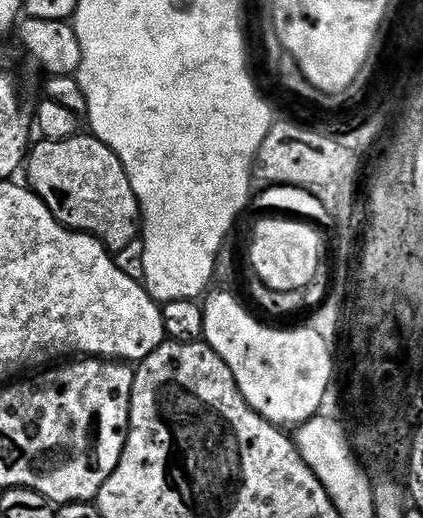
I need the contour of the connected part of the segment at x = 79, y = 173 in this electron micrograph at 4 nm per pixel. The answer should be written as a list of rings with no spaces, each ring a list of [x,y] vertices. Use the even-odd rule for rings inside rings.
[[[79,133],[64,141],[42,139],[35,142],[24,164],[25,175],[30,190],[42,198],[44,205],[48,205],[65,227],[94,236],[111,253],[119,253],[133,243],[135,246],[142,222],[136,193],[132,193],[120,157],[93,135]]]

